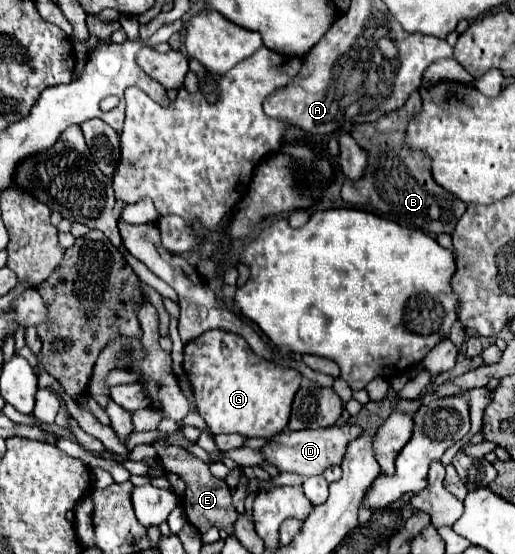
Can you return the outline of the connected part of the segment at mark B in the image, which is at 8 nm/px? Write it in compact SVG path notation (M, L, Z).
M414 92L400 110L384 114L372 124L358 124L352 128L352 138L368 152L368 166L358 180L344 180L342 200L356 206L370 206L388 220L398 222L406 228L416 228L428 234L452 234L466 204L436 184L430 172L430 158L422 150L412 150L406 146L406 128L412 116L420 112L422 98Z

